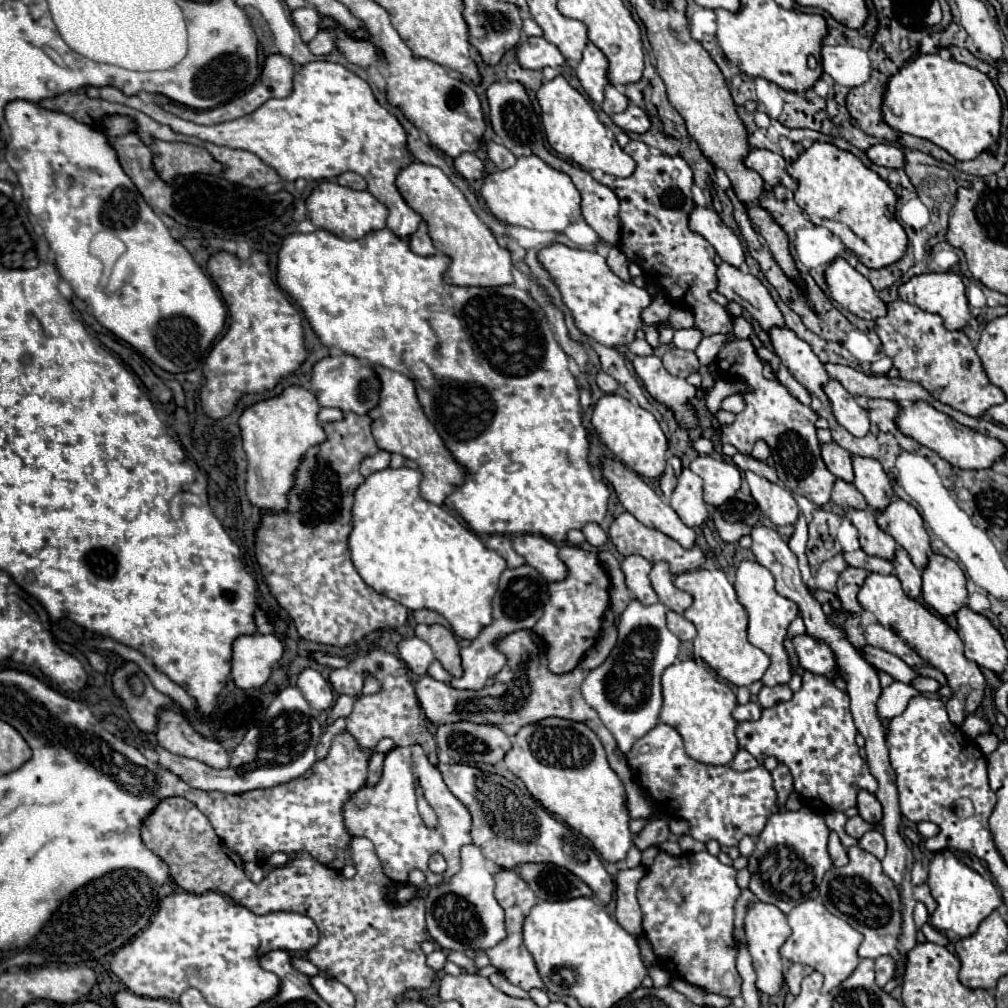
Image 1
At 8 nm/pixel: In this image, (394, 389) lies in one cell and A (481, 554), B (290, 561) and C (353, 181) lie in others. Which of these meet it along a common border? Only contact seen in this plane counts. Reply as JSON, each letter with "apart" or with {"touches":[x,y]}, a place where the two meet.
{"A":{"touches":[421,495]},"B":{"touches":[372,431]},"C":"apart"}

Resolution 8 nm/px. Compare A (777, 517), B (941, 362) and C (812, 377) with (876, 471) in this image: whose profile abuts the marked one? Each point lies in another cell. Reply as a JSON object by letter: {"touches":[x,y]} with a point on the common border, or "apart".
{"A":"apart","B":"apart","C":"apart"}

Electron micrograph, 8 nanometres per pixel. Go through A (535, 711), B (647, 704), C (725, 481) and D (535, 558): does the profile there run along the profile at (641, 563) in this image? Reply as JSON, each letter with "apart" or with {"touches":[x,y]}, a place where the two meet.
{"A":{"touches":[625,580]},"B":{"touches":[643,602]},"C":"apart","D":"apart"}

